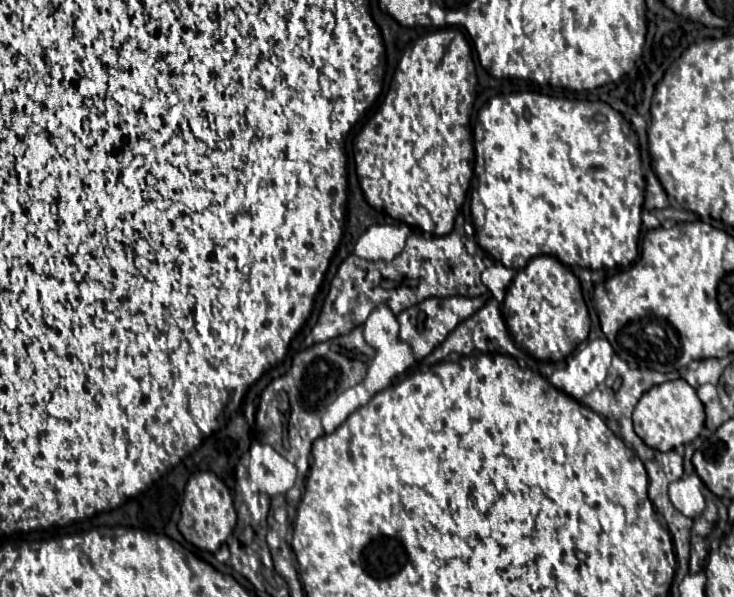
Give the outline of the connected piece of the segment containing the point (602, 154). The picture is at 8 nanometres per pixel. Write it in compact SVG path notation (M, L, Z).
M515 92L507 96L495 96L479 110L479 136L473 140L475 146L475 168L471 180L471 216L475 226L475 236L479 246L489 252L497 262L507 268L521 270L529 258L539 254L549 254L559 258L565 266L581 266L581 268L623 268L631 266L638 258L639 238L642 228L641 213L645 197L645 178L641 172L641 158L637 150L637 138L631 130L631 124L613 110L609 104L597 102L579 102L567 98L553 98L539 92Z

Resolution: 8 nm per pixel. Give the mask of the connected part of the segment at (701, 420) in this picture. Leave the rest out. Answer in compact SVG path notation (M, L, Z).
M673 380L661 386L653 386L649 392L641 396L641 400L633 410L633 424L637 436L647 446L659 452L667 452L681 444L689 444L699 436L705 424L705 410L695 388L691 388L685 380Z

